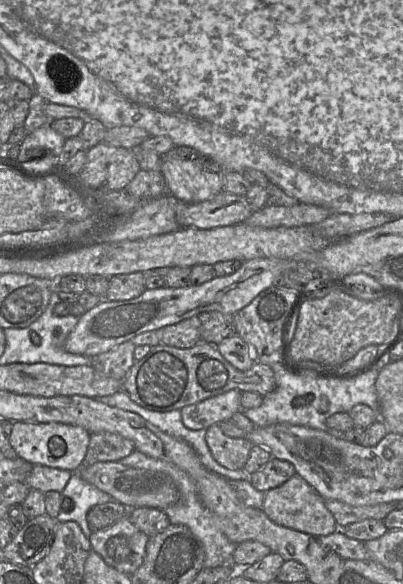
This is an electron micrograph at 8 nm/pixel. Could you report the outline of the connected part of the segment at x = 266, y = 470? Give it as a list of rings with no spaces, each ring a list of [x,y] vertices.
[[[272,457],[261,469],[249,475],[251,485],[266,493],[276,488],[296,474],[294,466],[285,460]]]

